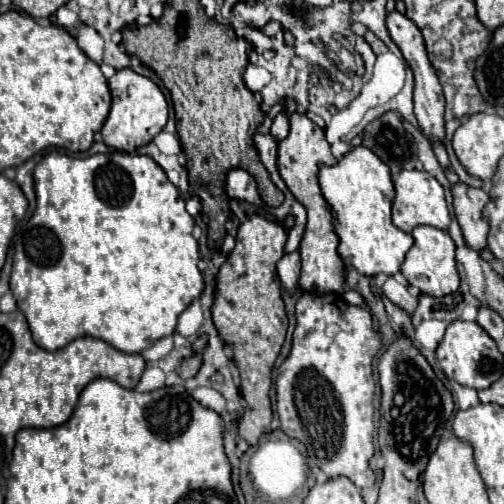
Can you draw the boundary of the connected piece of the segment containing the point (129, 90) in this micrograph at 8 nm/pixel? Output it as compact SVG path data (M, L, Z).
M132 68L118 70L108 80L108 86L112 92L112 108L100 134L106 146L132 154L136 148L152 142L152 138L166 126L166 120L168 120L166 98L150 78L136 74Z

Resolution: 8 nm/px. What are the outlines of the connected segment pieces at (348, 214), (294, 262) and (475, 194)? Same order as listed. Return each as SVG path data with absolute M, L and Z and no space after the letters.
M356 146L338 164L320 166L318 182L338 220L338 254L364 276L376 276L380 272L388 276L396 274L414 240L392 222L390 206L394 200L394 184L390 168L370 148Z
M284 254L284 258L276 266L278 278L288 294L294 294L298 290L298 276L300 276L300 254Z
M458 182L452 186L452 198L454 214L464 232L466 244L470 244L474 250L486 248L488 222L482 220L482 210L484 204L488 202L488 194L484 190L470 188L468 184Z

